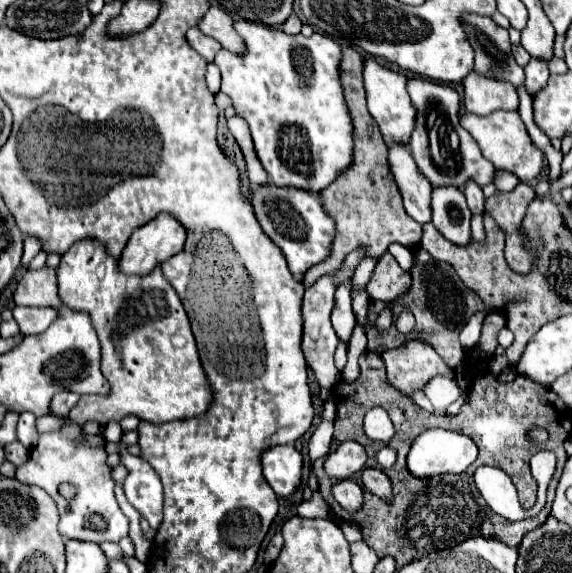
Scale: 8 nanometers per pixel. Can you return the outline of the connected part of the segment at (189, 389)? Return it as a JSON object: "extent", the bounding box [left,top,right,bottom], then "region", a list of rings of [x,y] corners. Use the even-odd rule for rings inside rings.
{"extent":[57,240,211,426],"region":[[[81,240],[69,248],[65,258],[61,258],[61,264],[57,268],[57,280],[59,280],[59,298],[63,304],[67,304],[75,312],[87,312],[91,318],[91,324],[99,336],[101,342],[101,372],[105,380],[109,382],[109,394],[83,394],[77,406],[69,412],[69,418],[83,426],[87,420],[97,420],[101,424],[107,424],[109,420],[121,420],[127,414],[139,416],[139,420],[147,422],[171,422],[181,418],[193,418],[203,414],[203,410],[211,402],[211,390],[207,386],[199,354],[195,348],[195,338],[189,328],[189,320],[185,316],[183,304],[169,288],[167,280],[161,274],[161,268],[157,272],[151,272],[151,276],[121,276],[117,272],[117,260],[111,258],[101,244],[95,240]],[[123,308],[141,308],[141,316],[129,318],[123,316]]]}

